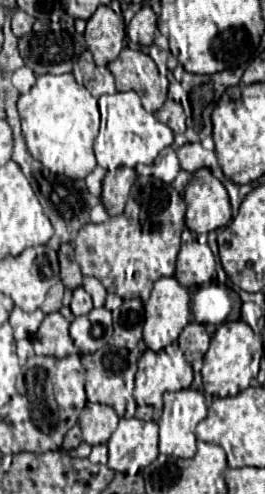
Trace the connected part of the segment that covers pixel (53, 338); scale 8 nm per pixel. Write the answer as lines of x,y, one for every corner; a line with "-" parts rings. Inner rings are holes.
47,314
43,324
39,326
35,334
35,354
45,354
45,356
55,356
55,358
65,358
75,350
73,340
69,336
69,322
59,314

